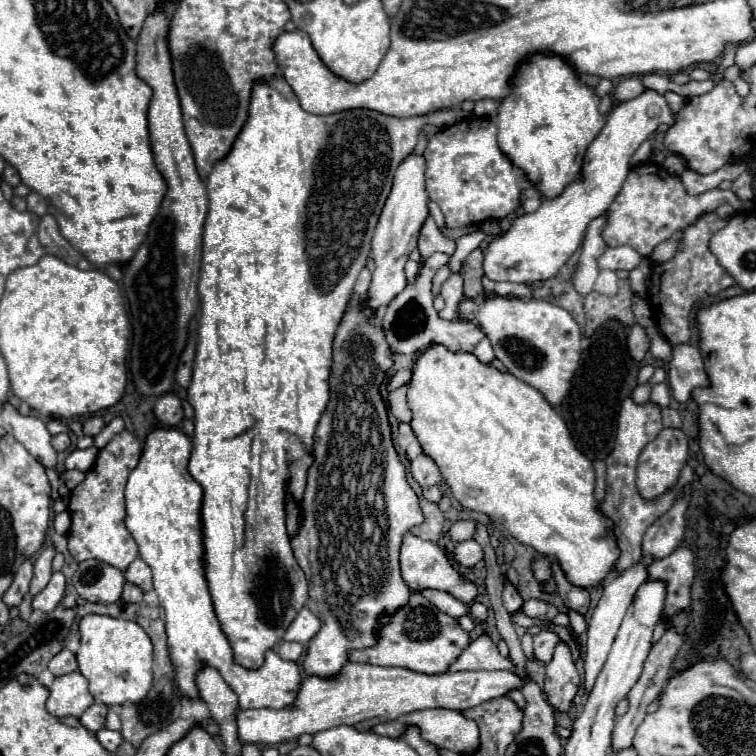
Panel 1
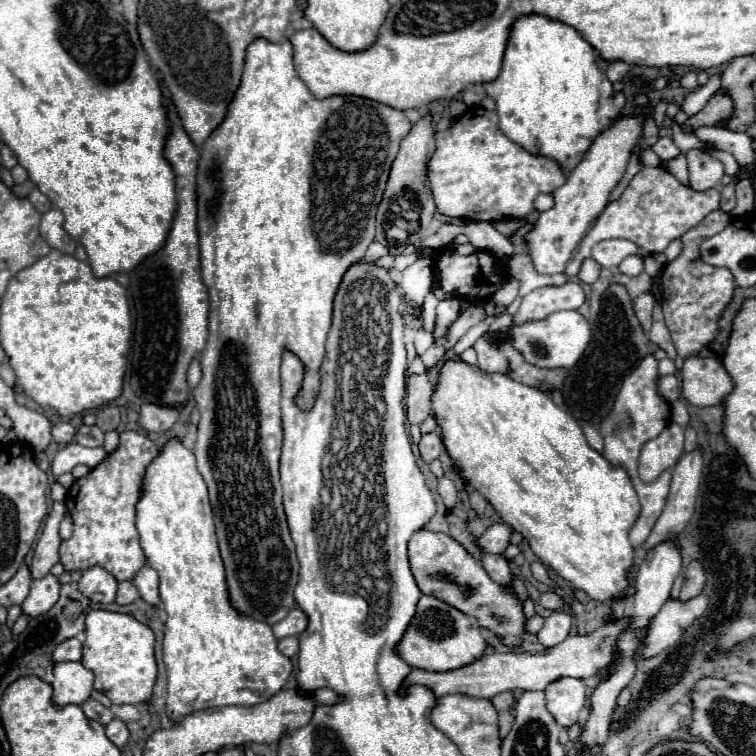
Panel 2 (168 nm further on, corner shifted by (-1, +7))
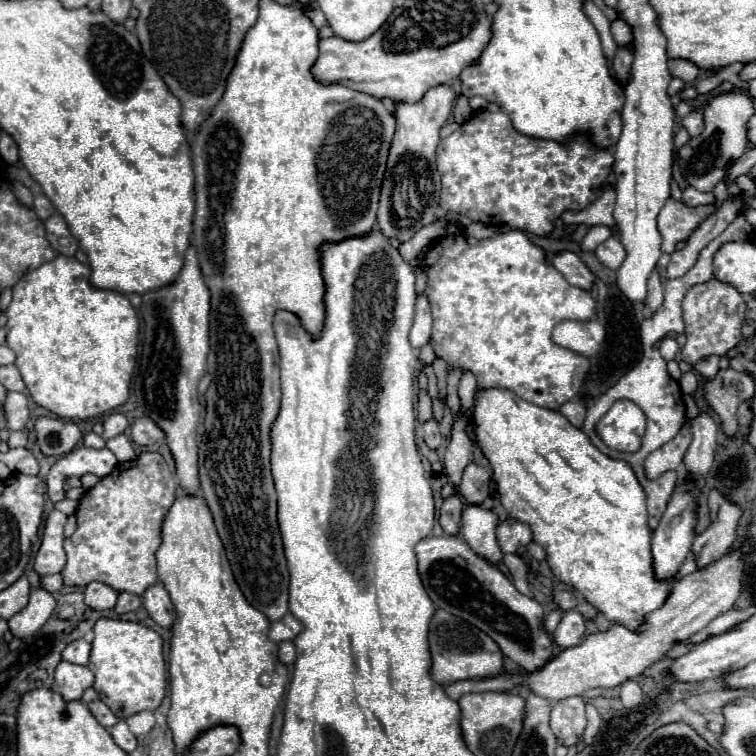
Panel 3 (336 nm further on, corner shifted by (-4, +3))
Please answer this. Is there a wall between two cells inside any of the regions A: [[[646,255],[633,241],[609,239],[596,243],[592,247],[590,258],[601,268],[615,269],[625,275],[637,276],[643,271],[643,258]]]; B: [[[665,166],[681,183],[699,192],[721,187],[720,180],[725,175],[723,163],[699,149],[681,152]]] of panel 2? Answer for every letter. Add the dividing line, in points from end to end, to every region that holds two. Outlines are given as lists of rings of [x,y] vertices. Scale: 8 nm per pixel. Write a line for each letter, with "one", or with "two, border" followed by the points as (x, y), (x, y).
A: two, border (642, 258), (637, 255), (627, 256), (617, 266), (616, 270)
B: two, border (686, 153), (687, 169), (688, 184)

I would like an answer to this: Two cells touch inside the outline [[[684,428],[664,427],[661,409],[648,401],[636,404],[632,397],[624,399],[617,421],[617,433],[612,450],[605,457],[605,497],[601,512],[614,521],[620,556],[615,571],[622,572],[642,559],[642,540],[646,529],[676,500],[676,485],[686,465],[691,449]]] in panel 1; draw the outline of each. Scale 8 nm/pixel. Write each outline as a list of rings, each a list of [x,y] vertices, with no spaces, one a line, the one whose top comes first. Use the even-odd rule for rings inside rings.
[[[632,397],[624,399],[620,407],[617,421],[617,433],[612,450],[605,457],[605,497],[601,503],[601,512],[614,521],[614,534],[617,538],[620,556],[616,562],[615,571],[622,572],[642,559],[642,540],[646,529],[650,527],[660,516],[668,512],[668,509],[676,500],[677,488],[673,487],[653,500],[642,498],[637,490],[635,480],[637,474],[637,461],[642,449],[652,442],[661,430],[663,430],[661,409],[656,404],[648,401],[646,404],[636,404]]]
[[[664,427],[660,434],[649,442],[637,461],[637,474],[635,484],[642,498],[653,500],[666,490],[676,487],[680,472],[686,465],[691,449],[688,450],[689,436],[683,431],[684,428]]]

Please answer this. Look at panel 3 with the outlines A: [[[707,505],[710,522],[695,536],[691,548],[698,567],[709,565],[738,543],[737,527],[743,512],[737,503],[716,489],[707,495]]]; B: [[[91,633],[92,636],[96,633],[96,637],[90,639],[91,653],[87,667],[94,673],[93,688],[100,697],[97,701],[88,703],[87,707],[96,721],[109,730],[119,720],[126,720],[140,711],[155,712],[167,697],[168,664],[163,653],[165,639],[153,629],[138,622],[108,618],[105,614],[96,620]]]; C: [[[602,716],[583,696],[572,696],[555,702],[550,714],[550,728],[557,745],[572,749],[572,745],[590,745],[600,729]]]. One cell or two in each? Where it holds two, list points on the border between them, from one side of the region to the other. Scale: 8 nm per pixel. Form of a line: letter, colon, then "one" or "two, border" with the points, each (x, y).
A: one
B: two, border (99, 697), (108, 708), (119, 719)
C: two, border (588, 702), (584, 710), (586, 725), (580, 739), (581, 742)

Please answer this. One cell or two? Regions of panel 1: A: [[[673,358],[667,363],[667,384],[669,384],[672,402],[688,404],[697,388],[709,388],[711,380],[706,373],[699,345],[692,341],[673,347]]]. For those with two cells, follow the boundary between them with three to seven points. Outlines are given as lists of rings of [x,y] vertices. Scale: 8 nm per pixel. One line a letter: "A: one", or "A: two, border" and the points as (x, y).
A: one

